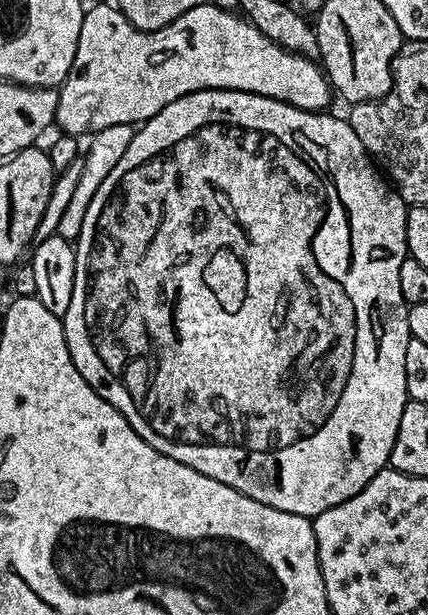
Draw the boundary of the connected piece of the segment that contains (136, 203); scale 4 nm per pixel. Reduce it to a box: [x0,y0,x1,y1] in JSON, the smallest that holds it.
[60,88,411,517]

